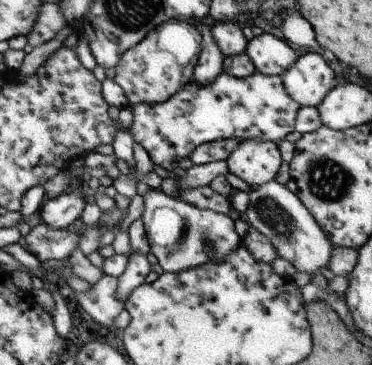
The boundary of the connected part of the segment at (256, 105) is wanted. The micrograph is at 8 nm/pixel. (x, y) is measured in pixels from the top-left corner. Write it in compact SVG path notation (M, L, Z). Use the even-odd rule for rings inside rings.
M221 72L211 84L195 84L190 81L186 87L181 88L175 96L161 104L135 104L129 106L133 114L133 122L128 132L134 143L137 143L143 150L152 165L158 165L162 169L170 171L174 168L173 162L186 158L199 144L211 143L219 140L261 140L277 143L284 140L288 133L294 131L295 116L300 106L297 105L283 90L281 78L277 75L263 75L261 72L253 72L245 78L234 78L225 72Z

